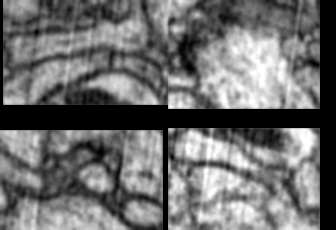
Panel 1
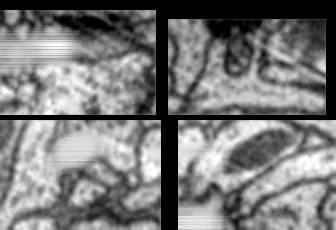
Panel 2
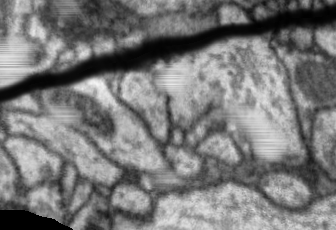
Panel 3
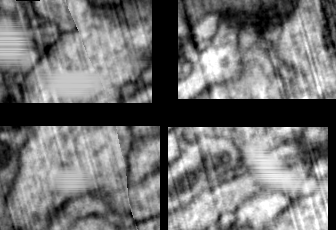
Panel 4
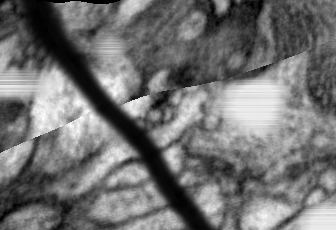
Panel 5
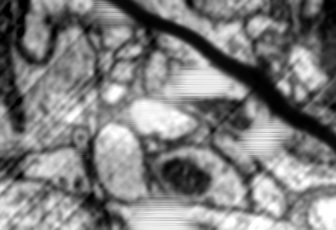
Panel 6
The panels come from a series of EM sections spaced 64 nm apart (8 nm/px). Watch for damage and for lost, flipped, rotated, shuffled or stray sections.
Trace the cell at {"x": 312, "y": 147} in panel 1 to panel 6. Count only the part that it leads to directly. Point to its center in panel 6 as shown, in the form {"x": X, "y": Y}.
{"x": 196, "y": 176}

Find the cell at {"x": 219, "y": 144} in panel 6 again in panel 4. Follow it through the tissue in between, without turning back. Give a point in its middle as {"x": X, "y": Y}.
{"x": 94, "y": 227}

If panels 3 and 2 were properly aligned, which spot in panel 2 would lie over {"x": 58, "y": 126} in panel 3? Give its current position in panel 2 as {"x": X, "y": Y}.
{"x": 271, "y": 169}

